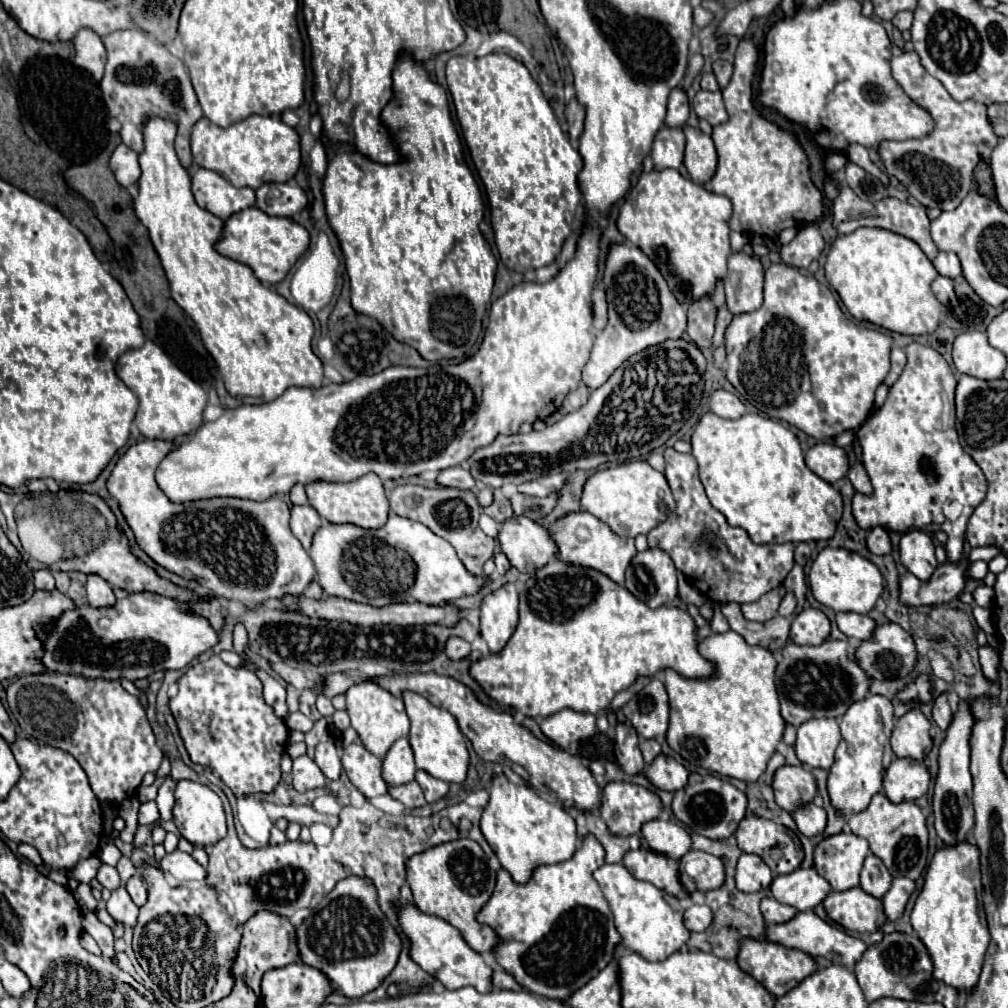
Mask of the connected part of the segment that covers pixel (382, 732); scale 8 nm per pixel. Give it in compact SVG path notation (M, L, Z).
M374 681L356 683L346 691L346 711L350 715L352 727L358 731L364 747L380 759L386 755L386 751L390 749L390 745L394 741L408 737L410 721L408 721L408 715L404 711L402 699L392 695L390 691L386 691L384 687L380 687Z

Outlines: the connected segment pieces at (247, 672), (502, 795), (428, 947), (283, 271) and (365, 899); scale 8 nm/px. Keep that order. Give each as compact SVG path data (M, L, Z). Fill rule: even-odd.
M218 655L190 667L178 679L178 693L170 699L180 737L192 763L210 767L242 799L254 793L272 793L282 779L280 759L290 729L276 717L262 695L262 681L248 667L230 667Z
M504 775L492 779L490 801L482 813L480 829L502 869L506 869L518 885L526 885L540 865L568 861L578 847L576 823L562 807L548 803L524 785L512 785Z
M398 901L396 903L396 913L398 913L398 923L406 939L410 941L410 959L420 965L426 973L430 973L434 979L438 979L446 989L454 991L464 985L476 987L480 993L490 993L494 989L492 983L492 967L486 965L480 953L472 951L460 937L460 933L446 923L444 919L436 915L428 915L420 911L414 903L410 901Z
M248 207L226 219L224 235L222 241L216 245L216 249L222 255L248 265L262 283L276 285L284 281L292 265L308 249L308 243L310 237L302 225L294 223L288 217L270 217L258 207Z
M360 877L342 879L296 929L296 947L302 963L322 971L332 987L358 999L376 989L394 969L400 955L400 937L376 903L374 885Z

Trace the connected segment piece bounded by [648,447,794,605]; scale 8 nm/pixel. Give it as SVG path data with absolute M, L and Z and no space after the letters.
M668 447L664 451L664 459L664 475L672 489L676 509L664 523L648 533L648 545L666 551L690 585L716 603L752 603L782 585L794 565L794 545L756 545L744 529L728 525L726 517L712 507L698 479L698 465L692 455L682 455Z

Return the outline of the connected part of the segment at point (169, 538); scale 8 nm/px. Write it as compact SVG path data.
M144 439L144 441L138 441L138 443L134 443L134 445L130 445L128 451L116 461L116 465L114 465L114 469L112 469L112 473L110 473L108 481L106 481L106 487L108 487L110 495L118 501L118 507L120 507L120 511L122 511L122 515L124 515L128 527L132 529L138 547L140 547L154 563L158 563L160 567L168 569L170 573L176 573L176 575L180 575L180 577L186 579L186 581L192 579L192 581L196 581L198 585L206 587L214 597L222 597L222 599L228 599L228 601L238 601L238 603L246 605L248 609L258 607L258 605L266 603L266 601L272 599L272 597L300 595L300 593L312 583L312 579L316 577L316 569L314 569L314 563L312 563L310 555L306 553L306 549L300 545L300 541L298 541L298 539L292 535L292 531L290 531L290 509L286 507L286 503L280 501L278 497L266 499L266 501L262 501L262 503L258 503L258 501L246 501L246 499L230 499L230 497L214 497L214 499L200 499L200 501L186 501L186 503L174 503L174 501L170 501L170 499L162 493L162 489L156 485L154 473L156 473L158 463L160 463L170 451L174 451L176 447L178 447L176 441L164 441L164 439Z

